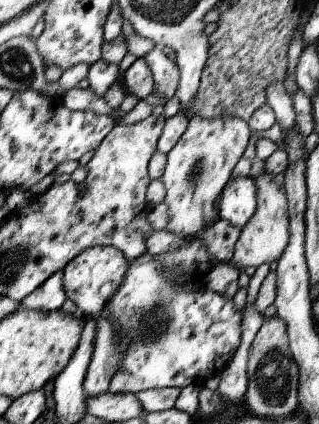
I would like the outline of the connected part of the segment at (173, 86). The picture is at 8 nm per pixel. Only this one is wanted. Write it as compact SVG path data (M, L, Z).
M156 46L143 58L150 66L155 79L154 93L158 98L163 98L168 102L176 94L178 88L180 80L178 65L162 52L161 46Z

